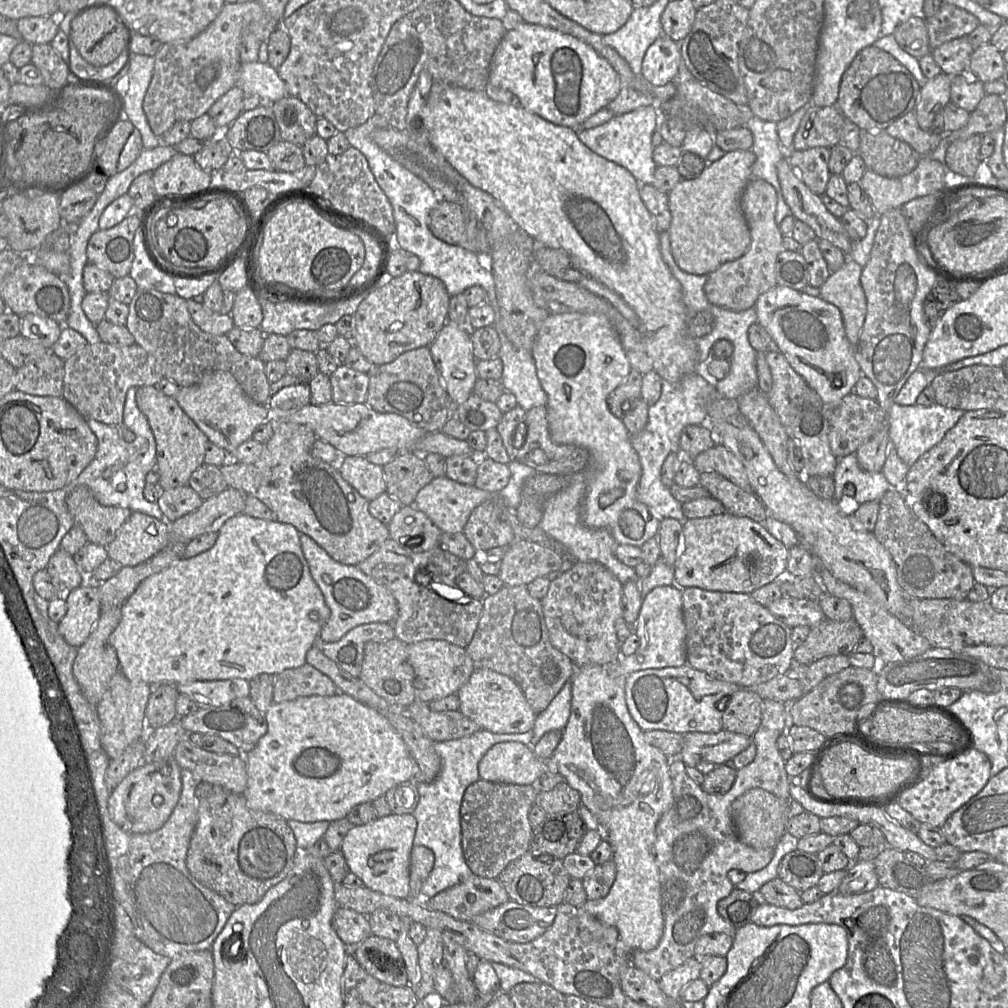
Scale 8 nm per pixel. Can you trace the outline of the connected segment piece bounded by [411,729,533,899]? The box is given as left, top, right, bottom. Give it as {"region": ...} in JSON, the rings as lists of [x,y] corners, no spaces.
{"region":[[[480,729],[459,739],[434,742],[434,749],[442,761],[442,769],[433,782],[416,784],[419,801],[411,813],[417,821],[413,846],[425,846],[435,856],[433,869],[420,890],[422,899],[432,898],[473,875],[465,862],[461,846],[460,807],[466,788],[480,779],[479,761],[496,743],[514,741],[532,746],[532,735],[532,730],[517,734],[497,734]]]}

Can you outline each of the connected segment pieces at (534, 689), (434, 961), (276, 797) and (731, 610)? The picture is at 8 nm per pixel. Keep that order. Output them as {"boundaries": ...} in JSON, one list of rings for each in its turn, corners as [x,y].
{"boundaries":[[[[504,585],[496,594],[486,595],[482,603],[477,629],[465,648],[474,669],[487,668],[510,677],[522,690],[533,712],[542,712],[563,685],[571,681],[576,667],[552,645],[540,600],[529,594],[526,585]]],[[[427,928],[423,942],[417,946],[417,952],[421,980],[415,987],[415,993],[418,1001],[421,1001],[428,994],[435,992],[435,968],[443,962],[443,940],[440,931]]],[[[342,692],[332,696],[305,696],[282,703],[273,702],[264,717],[266,734],[250,752],[243,754],[247,787],[242,795],[251,810],[273,813],[286,821],[335,821],[345,818],[354,806],[371,803],[393,786],[413,781],[417,773],[417,763],[387,718]]],[[[683,588],[682,611],[686,628],[687,664],[705,672],[710,678],[749,688],[778,675],[786,675],[790,670],[795,649],[791,638],[792,628],[774,617],[766,607],[753,601],[749,594]]]]}

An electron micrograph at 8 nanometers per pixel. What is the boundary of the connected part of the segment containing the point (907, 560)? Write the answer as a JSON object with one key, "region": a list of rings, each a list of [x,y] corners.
{"region":[[[890,489],[880,498],[873,534],[891,554],[898,583],[908,597],[956,600],[967,598],[975,584],[972,567],[936,539],[908,507],[901,489]]]}

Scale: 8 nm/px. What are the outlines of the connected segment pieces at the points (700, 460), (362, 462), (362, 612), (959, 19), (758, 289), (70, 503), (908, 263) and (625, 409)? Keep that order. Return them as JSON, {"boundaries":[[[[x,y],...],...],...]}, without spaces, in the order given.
{"boundaries":[[[[720,443],[691,459],[699,471],[713,471],[730,480],[746,492],[753,492],[741,461]]],[[[342,456],[337,466],[342,478],[368,501],[386,492],[383,466],[369,462],[365,456]]],[[[301,533],[299,539],[311,576],[330,609],[330,617],[319,634],[321,640],[327,643],[337,642],[347,632],[359,625],[392,624],[394,622],[398,614],[397,603],[385,586],[364,574],[356,565],[344,565],[336,562],[308,535]]],[[[945,2],[941,3],[935,15],[925,19],[931,49],[953,39],[968,36],[981,24],[970,12]]],[[[751,179],[742,193],[740,206],[750,230],[749,249],[740,258],[711,272],[704,285],[705,296],[711,304],[733,311],[753,307],[761,294],[778,285],[775,269],[777,257],[783,251],[784,237],[775,222],[777,194],[770,183]]],[[[83,485],[68,494],[66,504],[75,524],[83,529],[88,541],[105,548],[132,513],[128,508],[100,504]]],[[[900,208],[880,215],[861,285],[867,300],[867,314],[856,346],[862,374],[877,388],[877,402],[885,413],[885,424],[856,451],[859,465],[869,472],[881,472],[890,449],[887,415],[908,378],[922,365],[923,352],[932,327],[924,318],[924,302],[937,283],[934,270],[922,259],[916,235],[908,227]]],[[[632,369],[625,381],[609,396],[608,407],[611,413],[619,419],[629,413],[641,397],[643,375]]]]}

